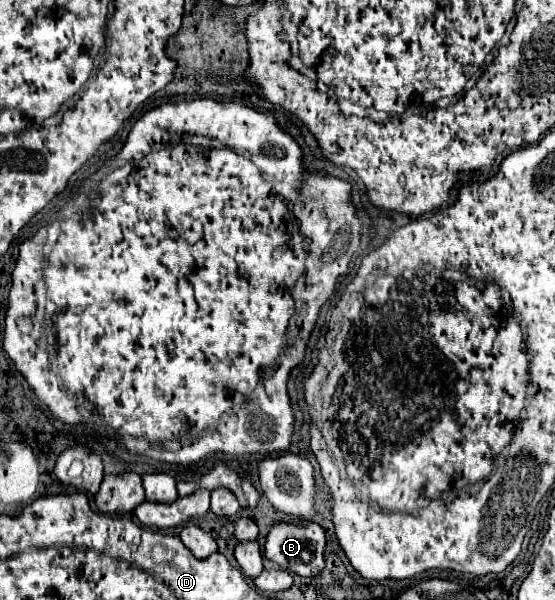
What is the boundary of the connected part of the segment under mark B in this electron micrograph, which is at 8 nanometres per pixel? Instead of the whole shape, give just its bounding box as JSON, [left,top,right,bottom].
[264,524,326,578]

